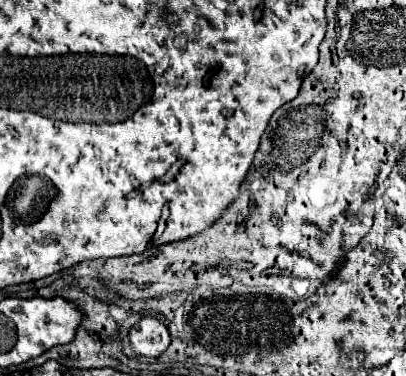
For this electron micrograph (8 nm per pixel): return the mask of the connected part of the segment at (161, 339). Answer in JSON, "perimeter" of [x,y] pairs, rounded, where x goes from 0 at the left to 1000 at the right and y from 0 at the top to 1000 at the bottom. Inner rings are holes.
{"perimeter":[[[369,838],[350,843],[315,880],[315,902],[320,902],[330,939],[355,944],[355,949],[394,949],[424,907],[409,859],[384,843],[369,843]]]}

